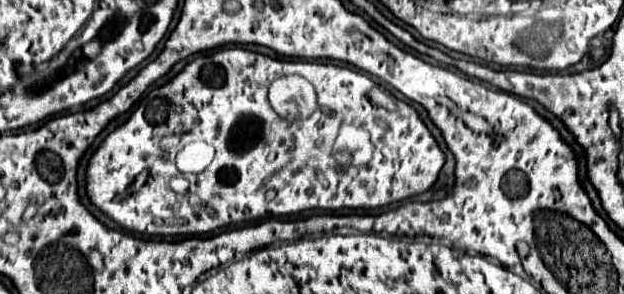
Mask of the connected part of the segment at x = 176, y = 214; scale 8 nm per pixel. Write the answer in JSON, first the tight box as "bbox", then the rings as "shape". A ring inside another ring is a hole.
{"bbox":[88,48,446,236],"shape":[[[242,48],[220,50],[208,58],[196,58],[194,62],[186,64],[184,70],[168,84],[154,90],[148,100],[142,100],[130,120],[116,128],[98,146],[88,164],[88,196],[104,214],[114,218],[130,232],[150,236],[192,236],[206,234],[230,224],[290,216],[304,210],[380,208],[426,192],[436,182],[446,158],[430,130],[420,120],[418,112],[406,102],[402,102],[402,112],[388,112],[376,106],[370,100],[370,90],[374,86],[376,84],[366,74],[354,72],[350,68],[316,62],[276,60]],[[284,74],[300,74],[316,88],[318,110],[310,118],[286,122],[270,108],[268,86]],[[150,104],[162,104],[162,122],[154,122],[146,116]],[[352,122],[370,132],[374,154],[364,168],[348,166],[342,170],[332,158],[332,142],[338,136],[338,128]],[[170,134],[178,136],[179,143],[171,147],[165,157],[161,157],[160,140]],[[193,140],[200,140],[197,150]],[[140,172],[148,172],[147,182],[136,194],[126,194]],[[180,174],[184,176],[184,181],[179,179]],[[184,184],[190,184],[190,188],[184,190]]]}

